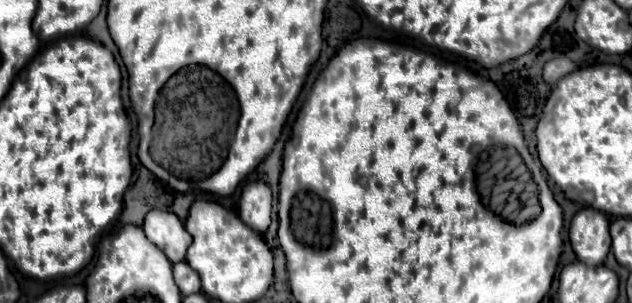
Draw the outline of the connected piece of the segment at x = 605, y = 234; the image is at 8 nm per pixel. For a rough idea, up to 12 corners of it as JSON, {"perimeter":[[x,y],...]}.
{"perimeter":[[591,207],[571,221],[581,263],[603,265],[611,247],[607,215]]}

